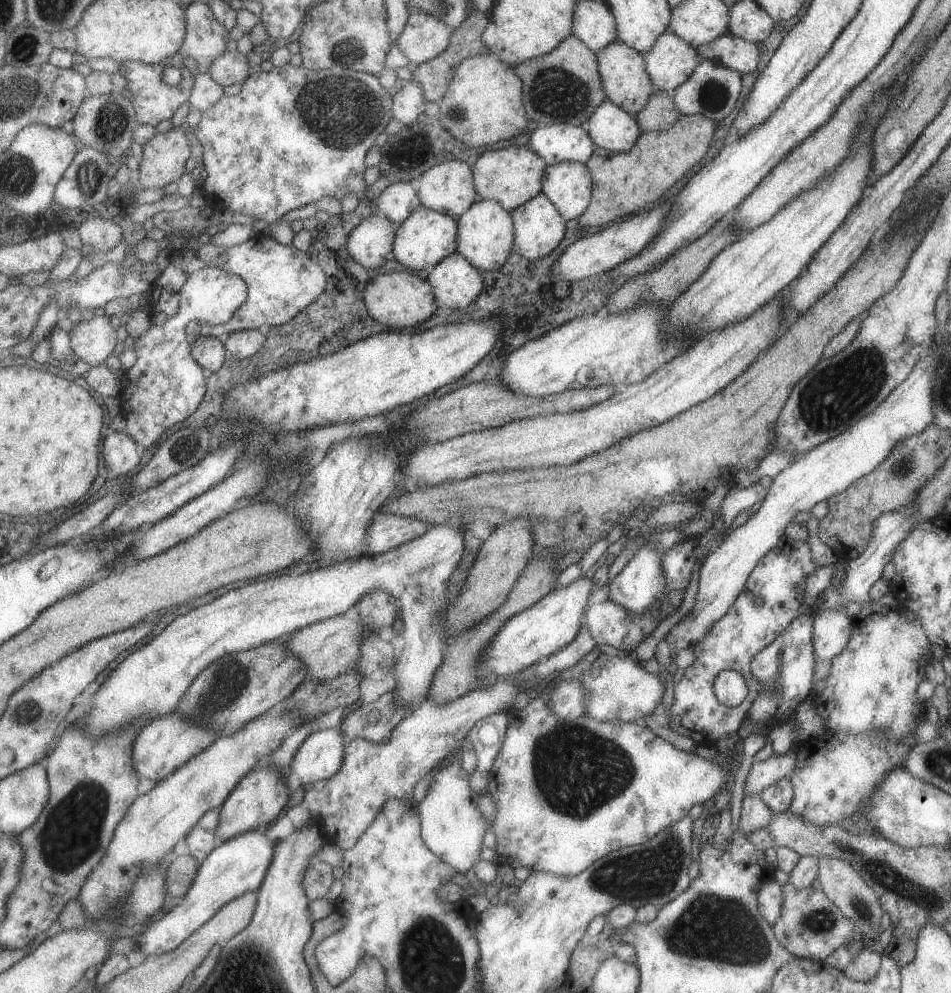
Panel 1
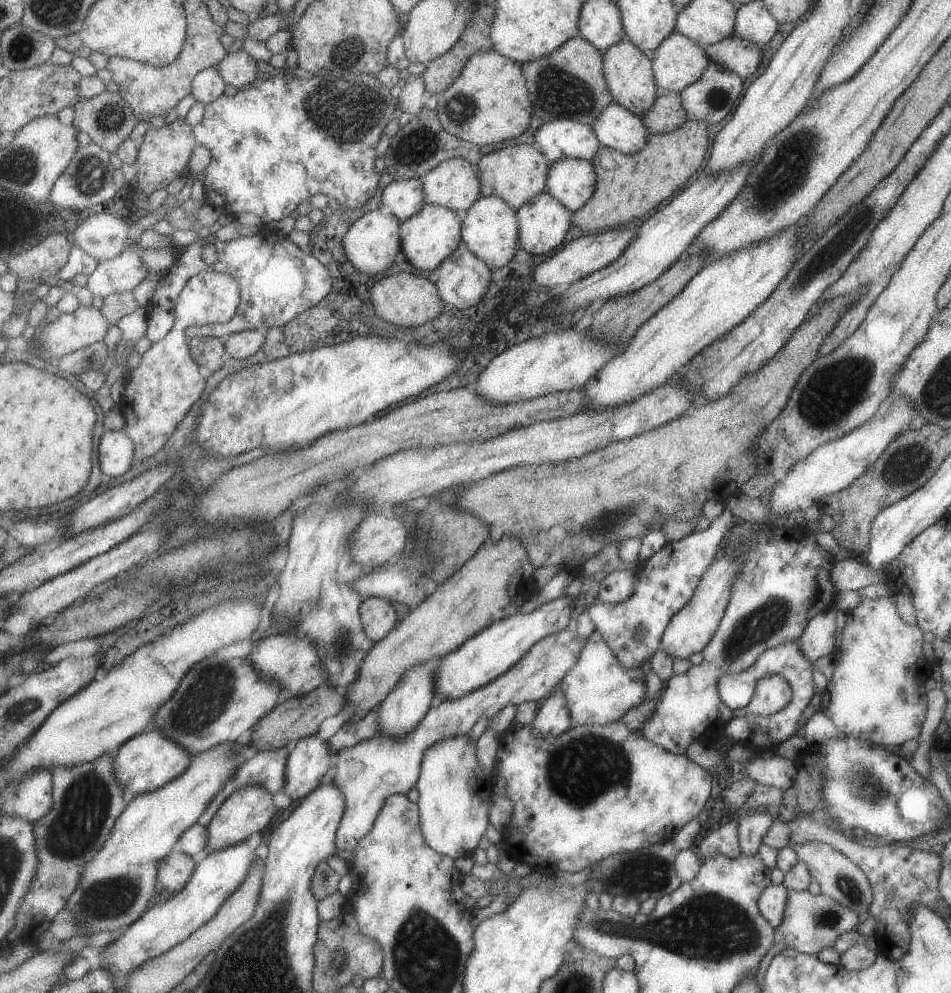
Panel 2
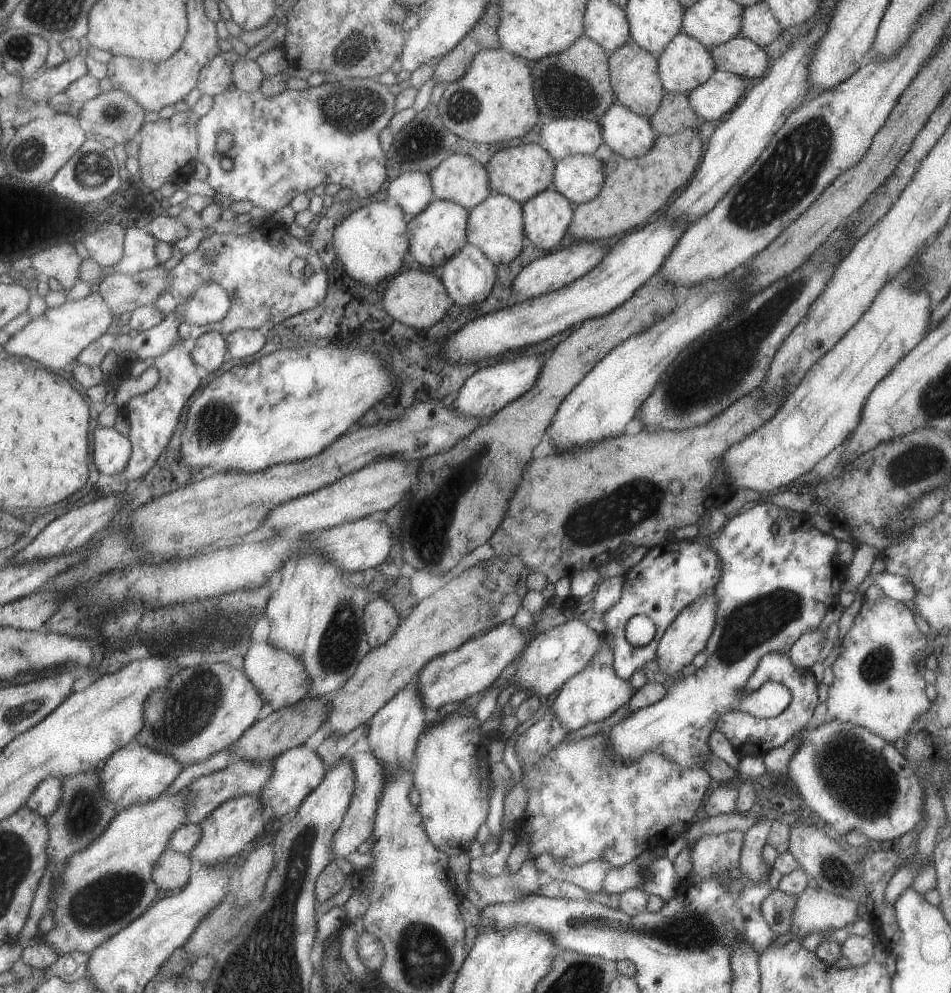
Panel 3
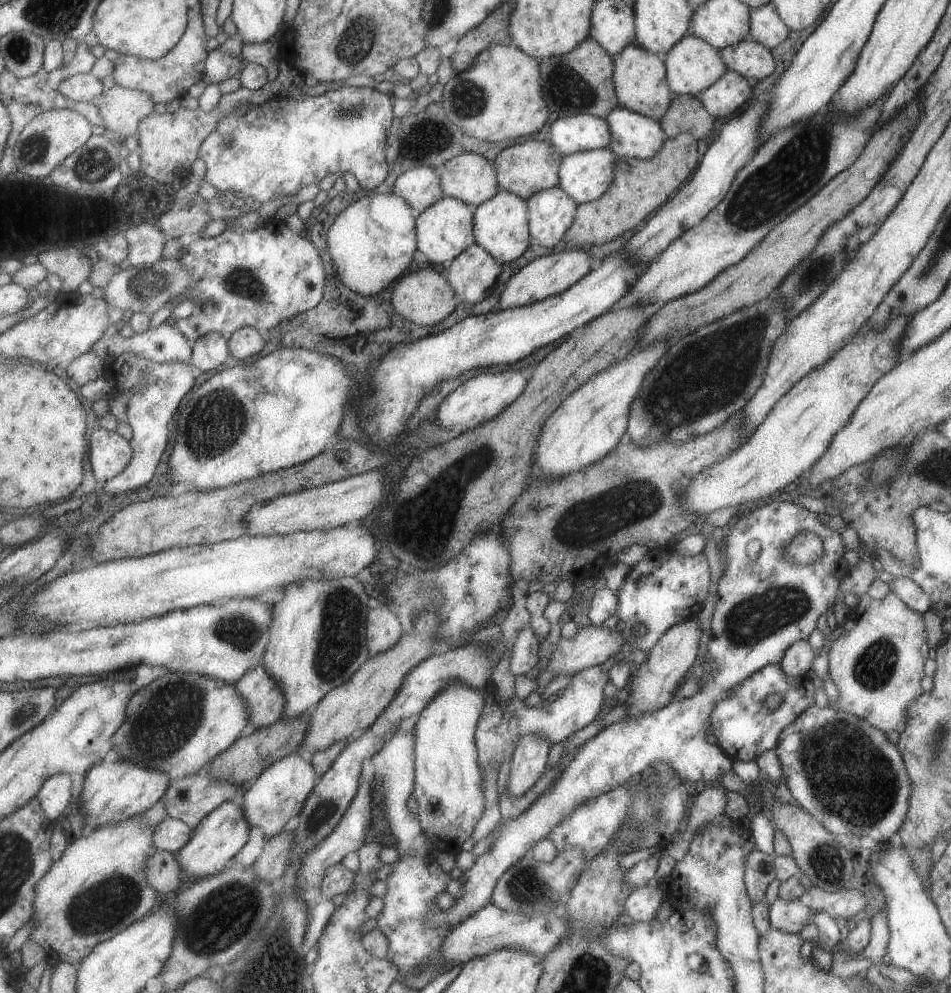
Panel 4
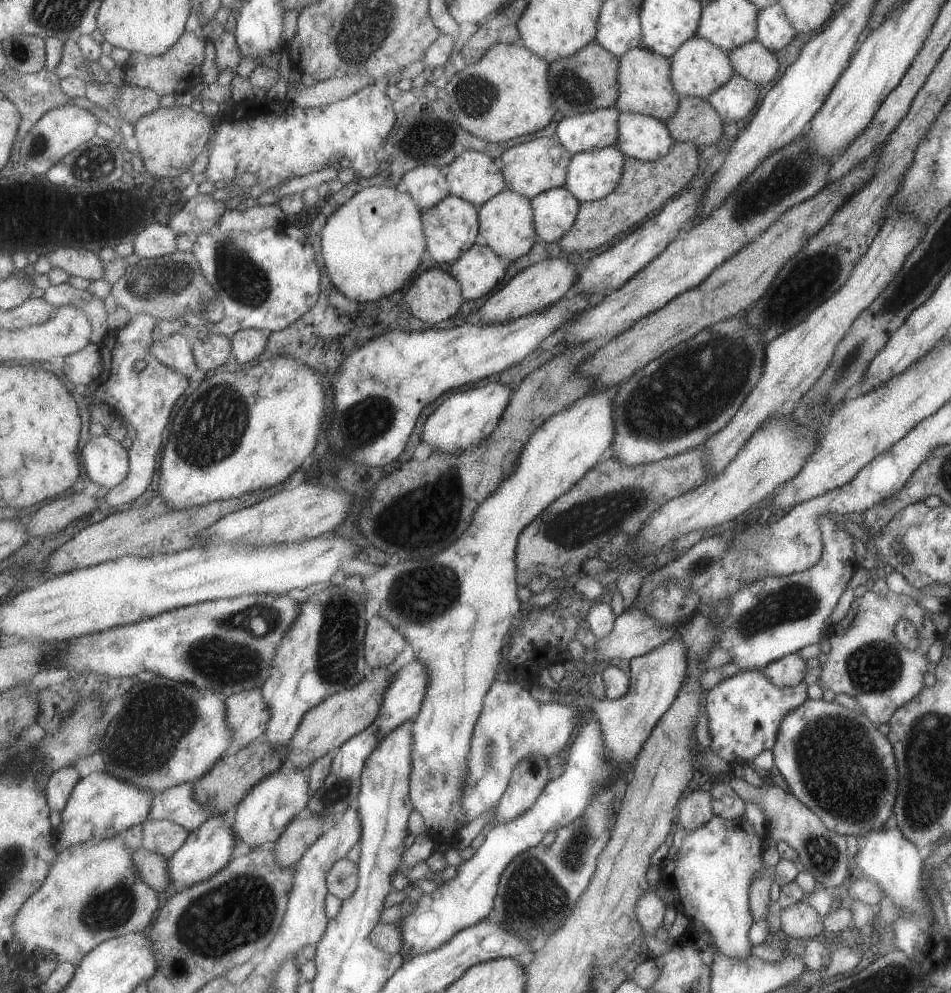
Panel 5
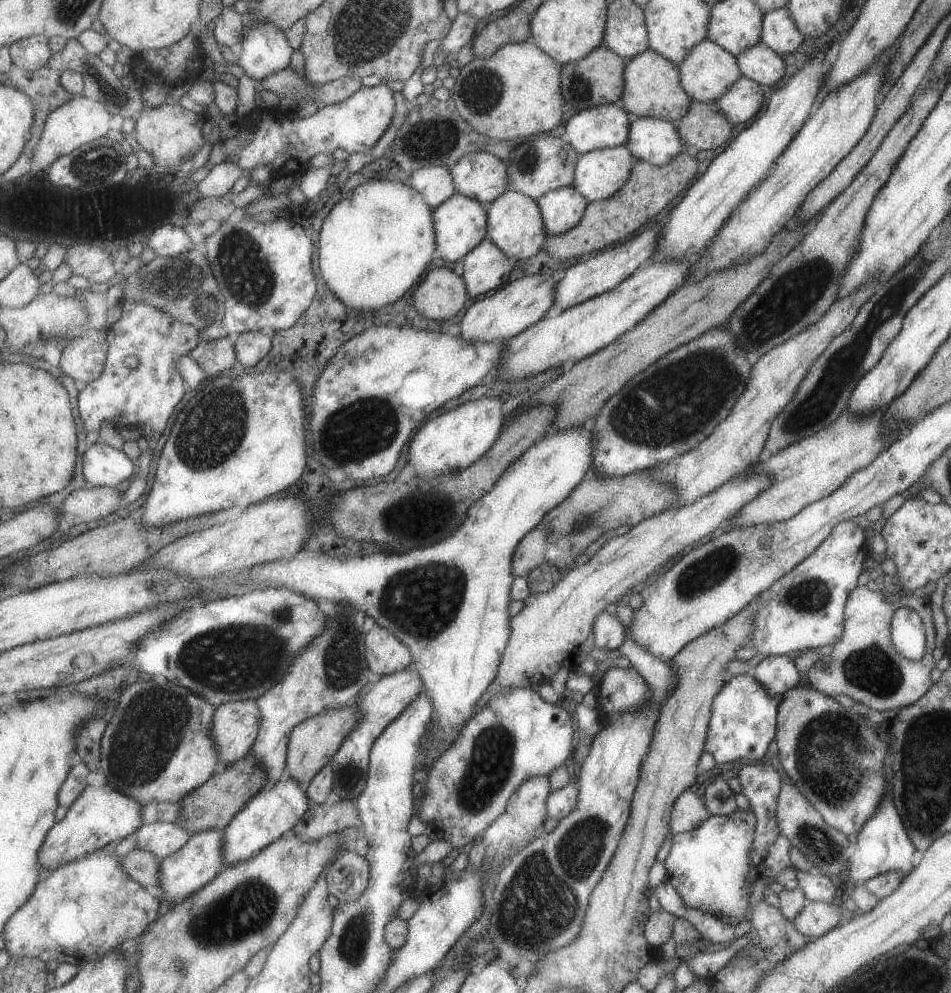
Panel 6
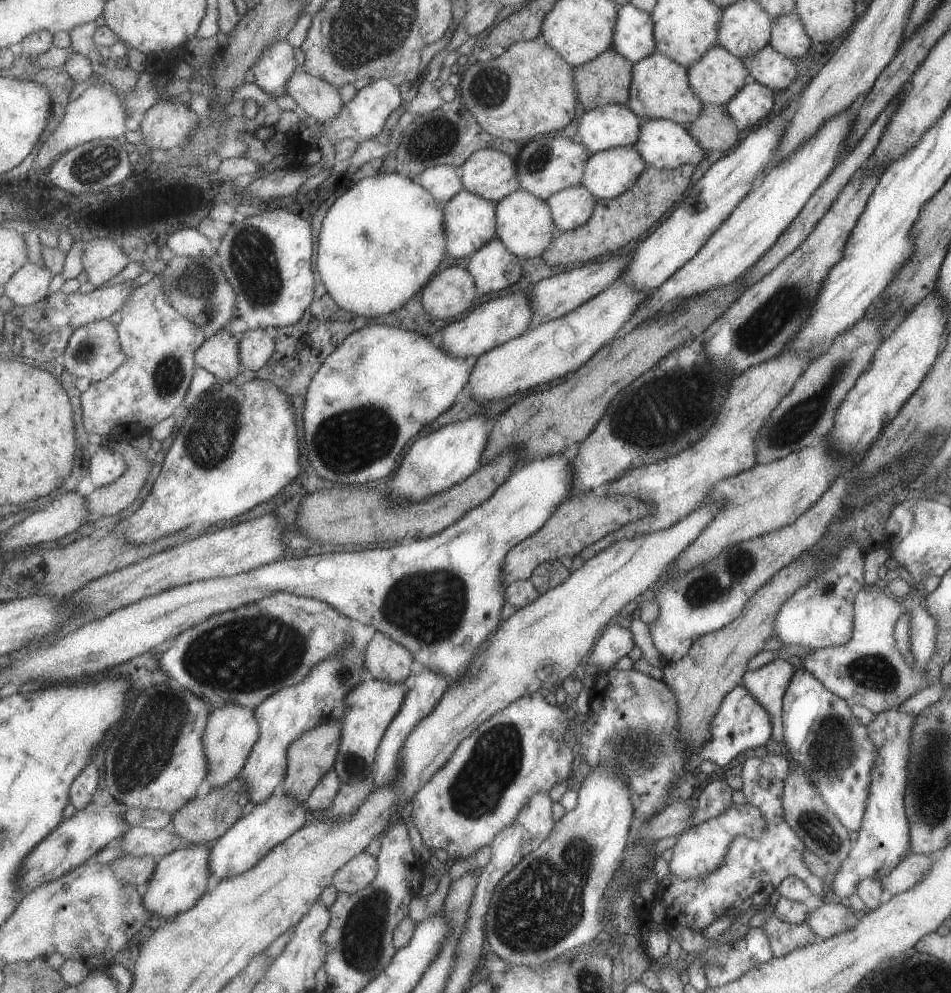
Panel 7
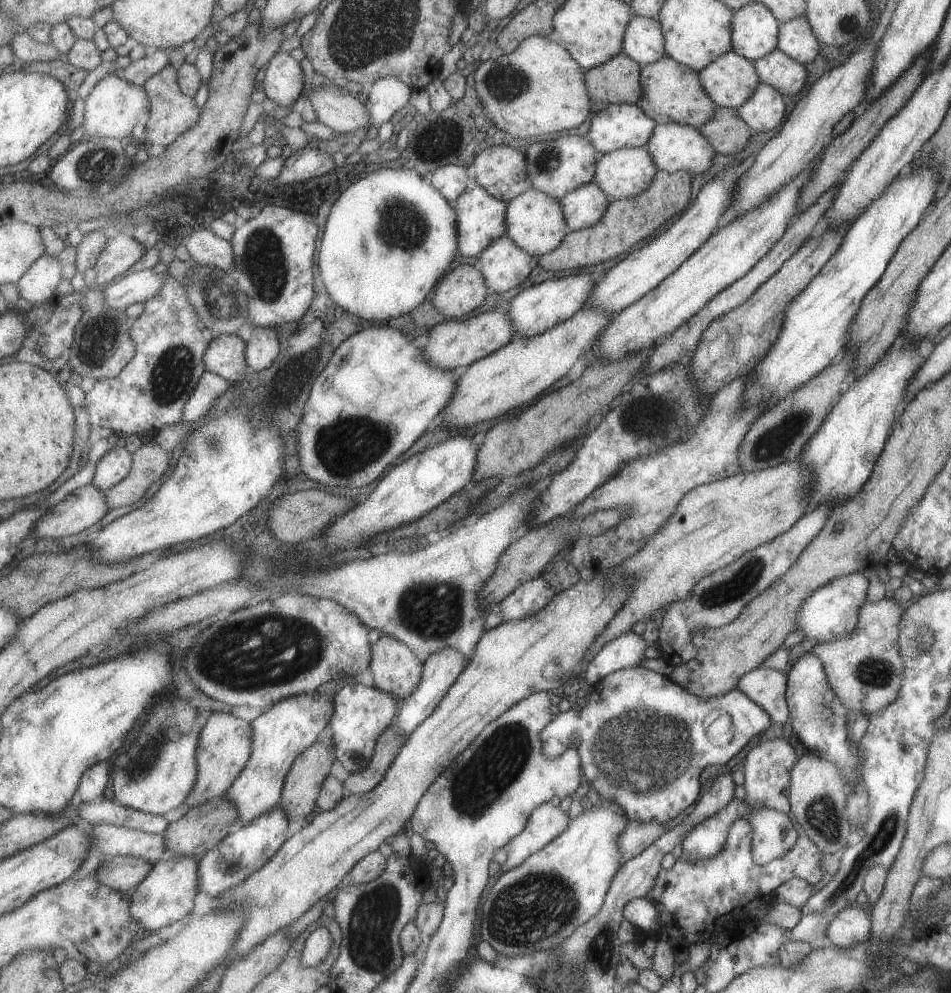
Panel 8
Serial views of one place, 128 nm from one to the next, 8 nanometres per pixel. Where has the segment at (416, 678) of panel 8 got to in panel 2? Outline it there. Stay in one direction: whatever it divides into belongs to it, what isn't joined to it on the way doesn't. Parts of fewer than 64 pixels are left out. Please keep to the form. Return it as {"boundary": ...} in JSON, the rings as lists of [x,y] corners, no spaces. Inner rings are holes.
{"boundary":[[[370,596],[363,601],[360,611],[369,638],[376,643],[395,630],[400,622],[397,620],[397,610],[393,608],[389,599]]]}

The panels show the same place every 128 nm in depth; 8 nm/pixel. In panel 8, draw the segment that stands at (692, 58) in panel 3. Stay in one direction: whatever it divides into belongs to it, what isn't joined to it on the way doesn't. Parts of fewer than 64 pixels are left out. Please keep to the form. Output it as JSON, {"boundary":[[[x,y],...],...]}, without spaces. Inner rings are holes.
{"boundary":[[[732,50],[698,71],[702,89],[717,107],[737,110],[760,83],[752,61]]]}

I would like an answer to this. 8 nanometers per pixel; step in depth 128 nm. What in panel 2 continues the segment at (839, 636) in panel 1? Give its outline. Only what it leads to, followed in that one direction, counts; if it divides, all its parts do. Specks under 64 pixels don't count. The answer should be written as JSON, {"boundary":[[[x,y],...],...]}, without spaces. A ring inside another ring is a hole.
{"boundary":[[[833,606],[828,611],[820,607],[810,615],[796,644],[801,654],[812,663],[829,654],[835,642],[835,612]]]}

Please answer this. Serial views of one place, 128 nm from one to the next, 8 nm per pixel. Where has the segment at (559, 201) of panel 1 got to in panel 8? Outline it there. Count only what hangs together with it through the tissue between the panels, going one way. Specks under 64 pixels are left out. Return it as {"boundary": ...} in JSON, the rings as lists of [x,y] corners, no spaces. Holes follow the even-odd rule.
{"boundary":[[[625,147],[599,154],[593,182],[605,191],[609,200],[636,197],[648,188],[658,168],[645,147]]]}

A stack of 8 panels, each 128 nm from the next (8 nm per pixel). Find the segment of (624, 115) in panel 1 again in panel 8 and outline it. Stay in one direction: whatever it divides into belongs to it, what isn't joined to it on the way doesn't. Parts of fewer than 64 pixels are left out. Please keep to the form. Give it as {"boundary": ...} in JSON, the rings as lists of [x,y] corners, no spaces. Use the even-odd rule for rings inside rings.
{"boundary":[[[671,121],[656,123],[655,128],[651,131],[648,144],[643,147],[648,150],[658,170],[667,171],[668,173],[687,171],[692,176],[705,172],[711,166],[716,154],[699,129]]]}

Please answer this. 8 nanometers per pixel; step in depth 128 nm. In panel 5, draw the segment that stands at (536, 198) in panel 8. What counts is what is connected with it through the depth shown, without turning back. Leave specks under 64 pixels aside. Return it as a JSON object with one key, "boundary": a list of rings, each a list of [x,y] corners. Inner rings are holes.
{"boundary":[[[506,189],[489,200],[480,210],[480,241],[489,246],[505,262],[523,258],[539,240],[532,200]]]}

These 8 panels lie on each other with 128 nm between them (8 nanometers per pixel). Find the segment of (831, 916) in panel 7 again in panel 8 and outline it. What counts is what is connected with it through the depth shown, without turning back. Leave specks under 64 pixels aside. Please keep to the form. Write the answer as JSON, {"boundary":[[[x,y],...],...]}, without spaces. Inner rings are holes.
{"boundary":[[[853,904],[834,915],[826,926],[826,940],[839,949],[848,949],[868,939],[870,926],[868,907]]]}

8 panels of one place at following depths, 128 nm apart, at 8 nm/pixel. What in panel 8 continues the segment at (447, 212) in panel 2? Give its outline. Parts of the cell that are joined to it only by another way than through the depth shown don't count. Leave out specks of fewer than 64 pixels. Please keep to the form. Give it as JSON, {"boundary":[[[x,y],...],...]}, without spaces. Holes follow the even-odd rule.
{"boundary":[[[473,178],[469,188],[455,203],[460,230],[460,252],[463,256],[479,256],[496,240],[508,234],[508,202],[493,196],[484,186]]]}

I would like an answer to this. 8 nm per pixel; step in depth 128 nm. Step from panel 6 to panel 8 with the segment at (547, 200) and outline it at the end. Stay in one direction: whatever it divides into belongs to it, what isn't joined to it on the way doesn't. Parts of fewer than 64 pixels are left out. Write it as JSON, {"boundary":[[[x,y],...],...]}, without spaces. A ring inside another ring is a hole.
{"boundary":[[[595,182],[585,183],[560,200],[565,218],[573,231],[596,224],[608,208],[608,195]]]}

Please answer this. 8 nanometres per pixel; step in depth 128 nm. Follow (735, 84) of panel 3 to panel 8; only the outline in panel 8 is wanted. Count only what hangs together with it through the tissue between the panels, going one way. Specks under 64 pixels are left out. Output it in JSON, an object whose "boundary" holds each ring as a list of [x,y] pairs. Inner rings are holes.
{"boundary":[[[759,83],[750,97],[736,110],[741,120],[757,132],[767,132],[779,128],[785,116],[782,95],[772,86]]]}

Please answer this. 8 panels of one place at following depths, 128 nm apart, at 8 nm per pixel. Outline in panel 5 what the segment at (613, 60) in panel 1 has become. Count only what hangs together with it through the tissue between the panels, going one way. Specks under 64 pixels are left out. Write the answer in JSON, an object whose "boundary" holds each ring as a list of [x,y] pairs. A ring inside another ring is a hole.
{"boundary":[[[647,47],[633,48],[619,58],[619,97],[615,108],[619,112],[648,115],[659,121],[671,118],[677,110],[680,96],[673,90],[669,78],[669,61]]]}

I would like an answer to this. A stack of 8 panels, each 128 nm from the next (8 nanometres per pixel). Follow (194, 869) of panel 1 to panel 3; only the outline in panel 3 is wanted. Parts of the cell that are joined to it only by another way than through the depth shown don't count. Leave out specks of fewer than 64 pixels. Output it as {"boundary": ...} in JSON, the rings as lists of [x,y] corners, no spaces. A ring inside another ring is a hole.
{"boundary":[[[168,848],[153,871],[157,886],[167,894],[182,891],[191,881],[191,860],[190,854]]]}

